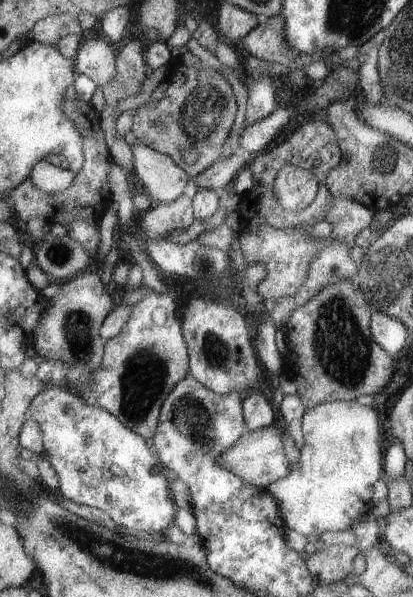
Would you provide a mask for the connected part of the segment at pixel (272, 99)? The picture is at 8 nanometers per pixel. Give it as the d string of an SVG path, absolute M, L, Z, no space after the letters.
M265 74L255 80L253 85L247 87L249 99L246 107L246 124L260 122L278 108L275 95L277 89L275 89L271 77L270 74Z

